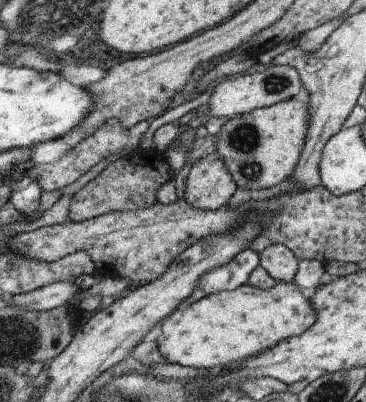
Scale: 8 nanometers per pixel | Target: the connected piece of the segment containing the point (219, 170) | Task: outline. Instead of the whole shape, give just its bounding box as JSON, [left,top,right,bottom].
[183,152,239,211]

